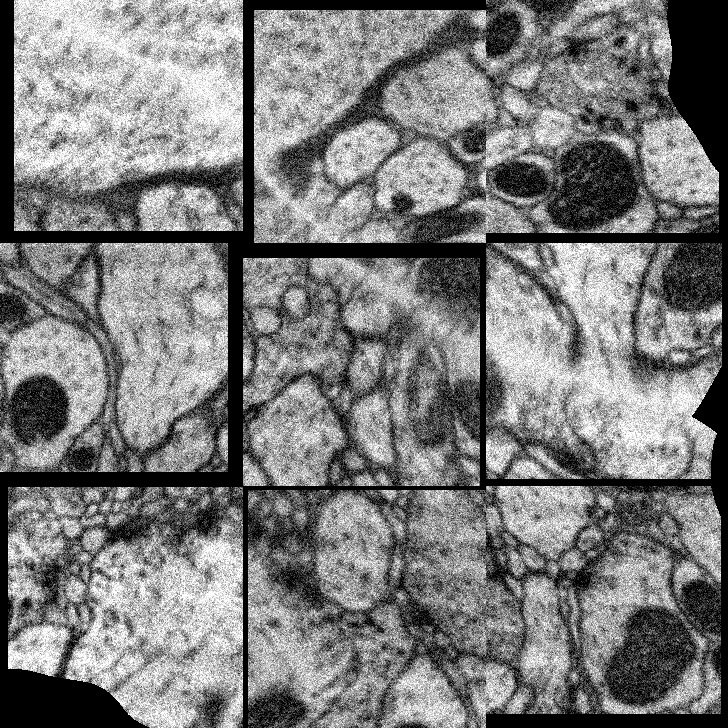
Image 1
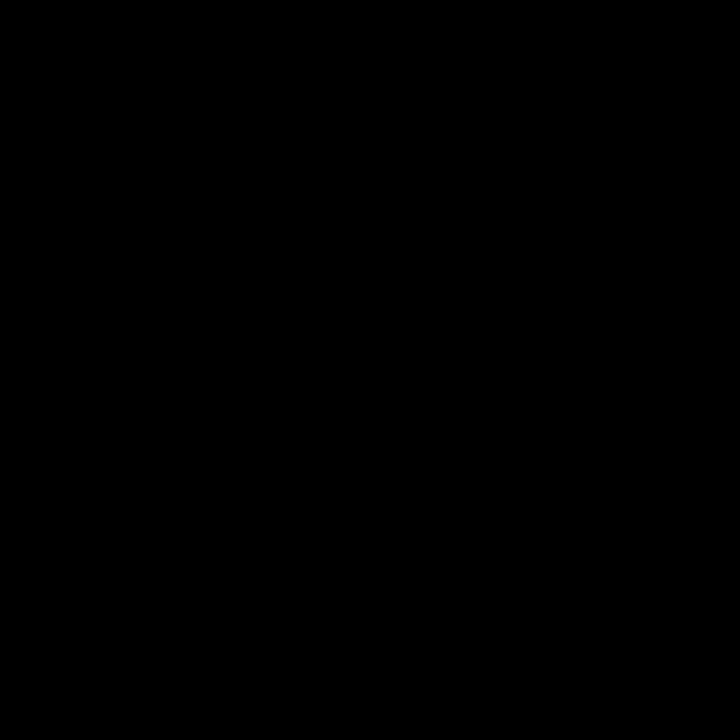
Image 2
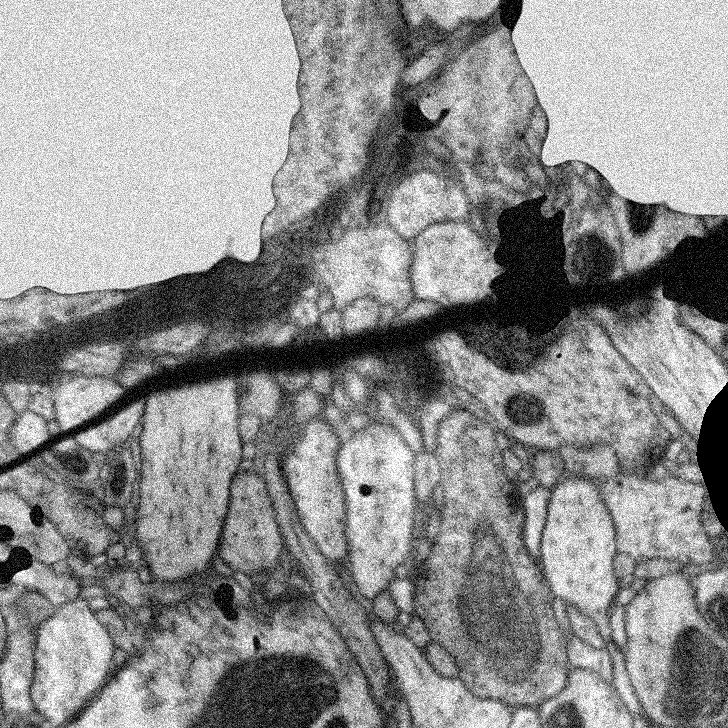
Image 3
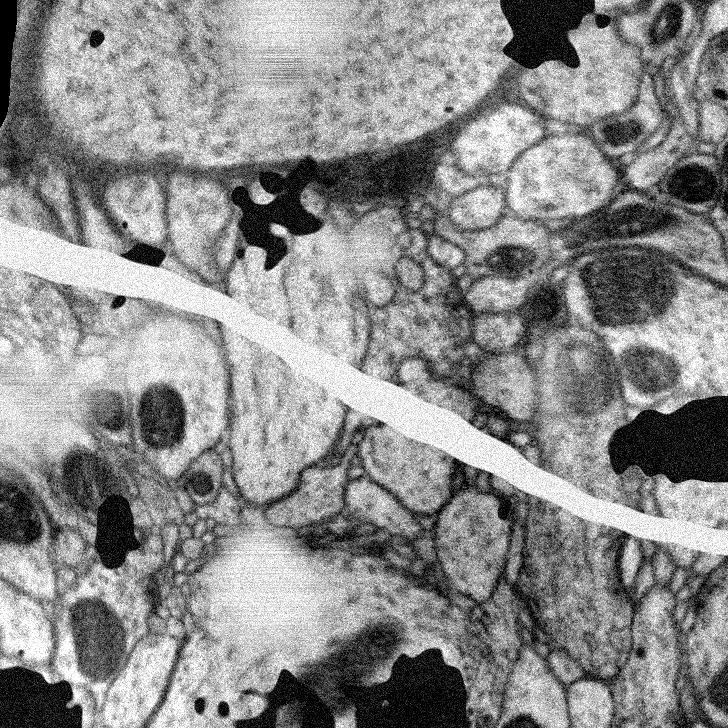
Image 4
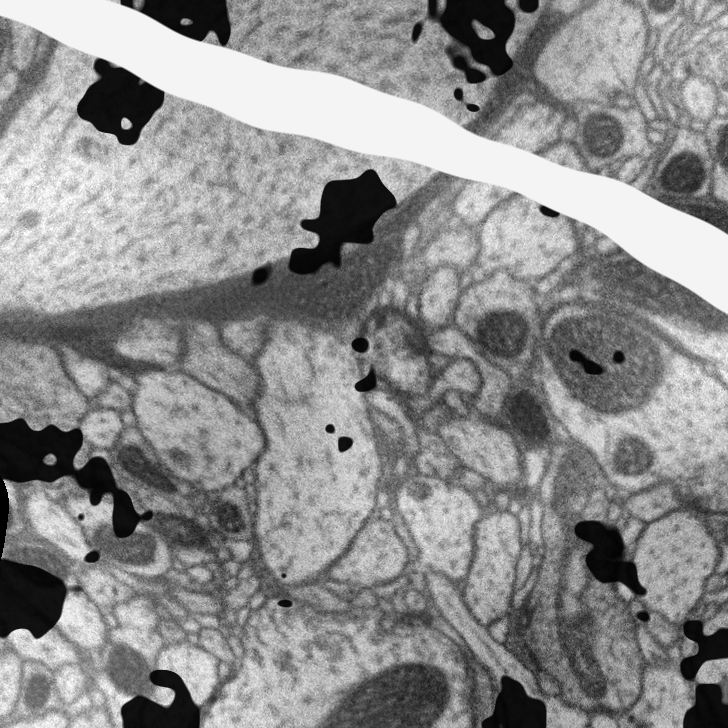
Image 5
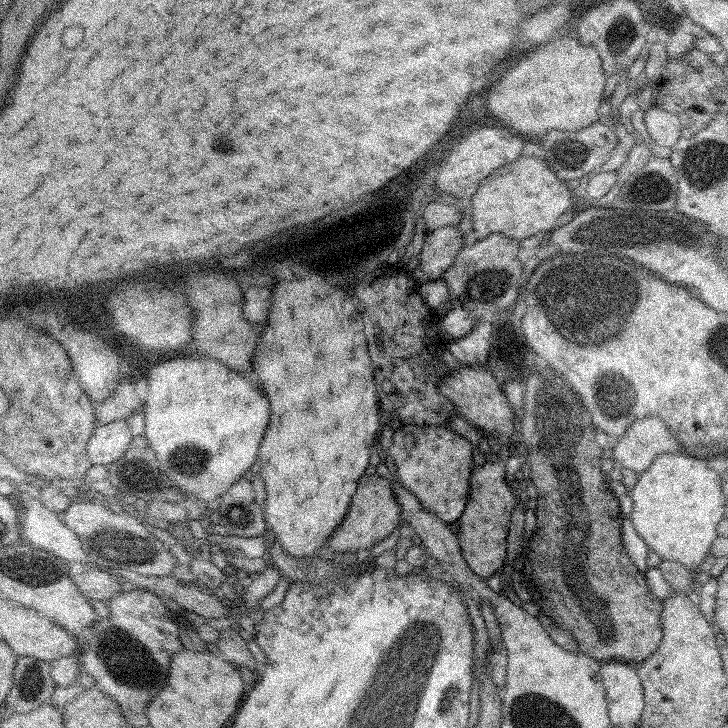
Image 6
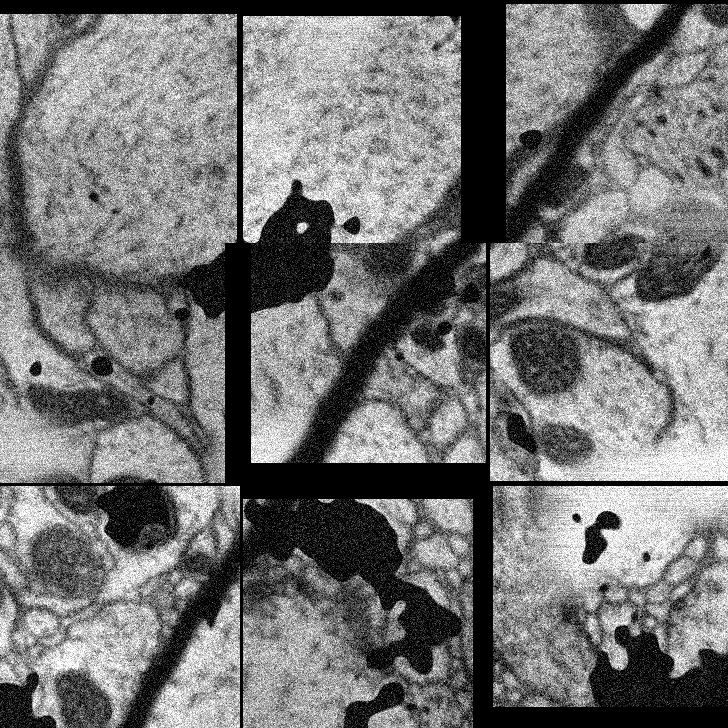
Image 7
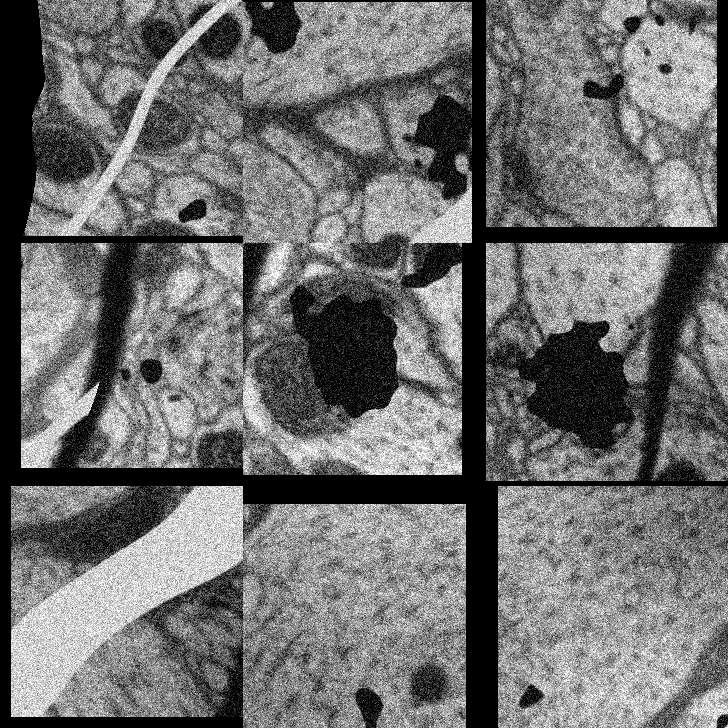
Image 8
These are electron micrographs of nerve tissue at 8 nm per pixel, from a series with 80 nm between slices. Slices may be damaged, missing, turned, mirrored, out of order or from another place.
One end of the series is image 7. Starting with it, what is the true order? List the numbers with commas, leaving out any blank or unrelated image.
7, 1, 4, 8, 6, 5, 3

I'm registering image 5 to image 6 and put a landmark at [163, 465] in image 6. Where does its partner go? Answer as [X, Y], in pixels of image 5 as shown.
[155, 459]

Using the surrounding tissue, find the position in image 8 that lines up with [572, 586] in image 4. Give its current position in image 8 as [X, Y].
[571, 152]

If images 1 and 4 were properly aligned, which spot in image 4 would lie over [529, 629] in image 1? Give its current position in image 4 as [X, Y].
[633, 646]

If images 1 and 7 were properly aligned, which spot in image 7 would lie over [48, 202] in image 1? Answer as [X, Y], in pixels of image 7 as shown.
[104, 295]

